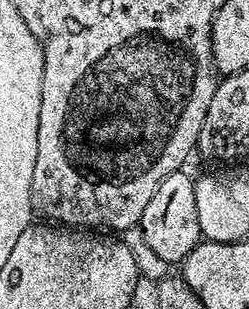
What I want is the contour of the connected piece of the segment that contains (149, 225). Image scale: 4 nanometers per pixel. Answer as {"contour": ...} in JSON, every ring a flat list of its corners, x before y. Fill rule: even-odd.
{"contour":[[185,171,167,175,167,179,163,179,163,183,159,183,155,195,151,195,151,200,147,203,147,208,143,210,141,216,140,227,143,238,151,250,155,251,160,259,165,260,169,267,184,261,187,255,191,255,193,248,200,245,203,240,199,227,199,210,195,208,193,183,194,178,188,177]]}

